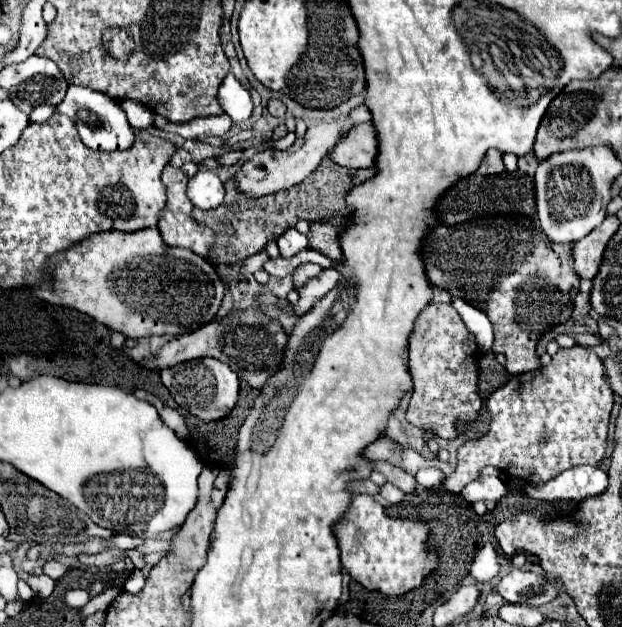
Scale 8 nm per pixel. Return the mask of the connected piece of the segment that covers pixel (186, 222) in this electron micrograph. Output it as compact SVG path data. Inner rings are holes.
M167 165L163 169L163 175L161 175L165 187L167 187L167 207L163 209L161 213L161 219L159 219L159 231L161 231L161 237L165 241L165 245L169 247L183 247L183 249L189 249L193 253L197 253L199 257L203 257L205 261L209 261L215 269L223 267L215 257L213 257L213 243L215 243L215 233L211 229L205 229L201 227L199 223L195 223L195 219L191 217L193 213L193 203L189 201L187 197L187 183L189 179L185 177L185 173L173 165Z

